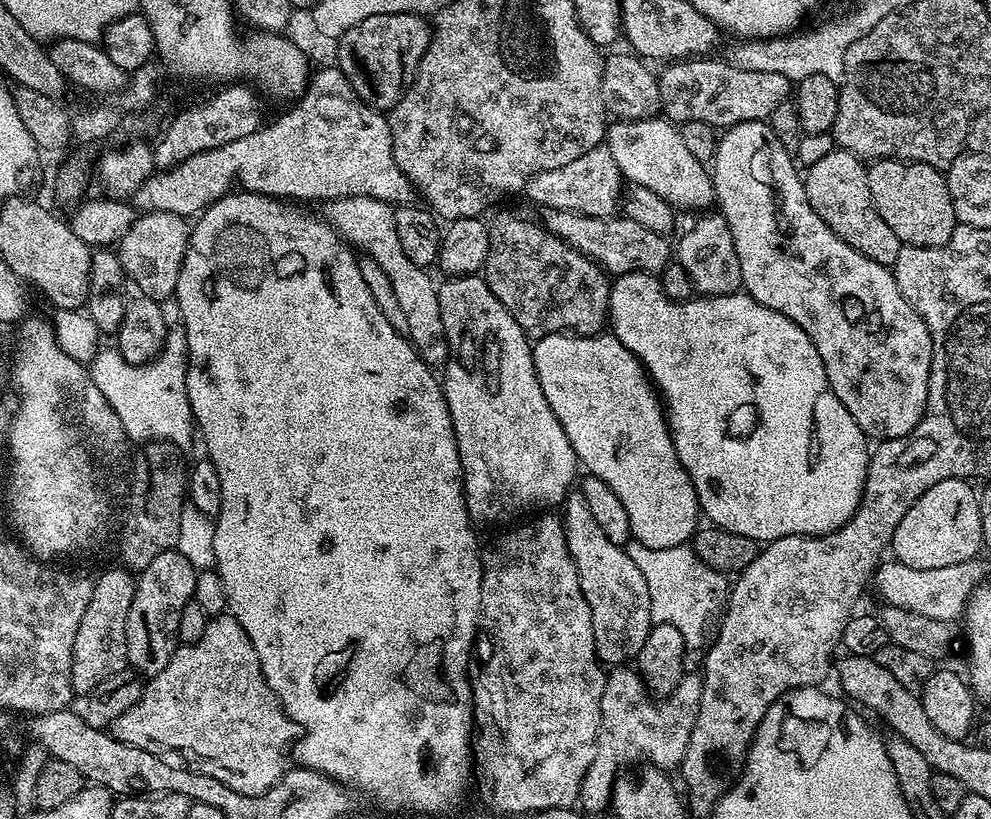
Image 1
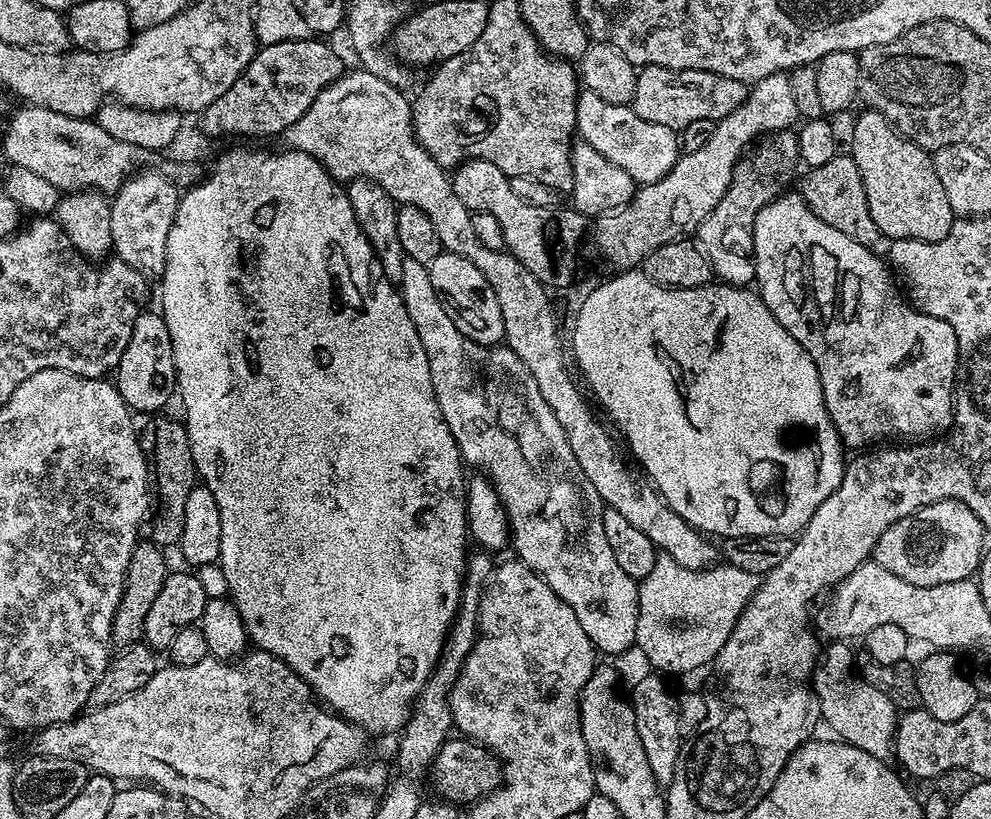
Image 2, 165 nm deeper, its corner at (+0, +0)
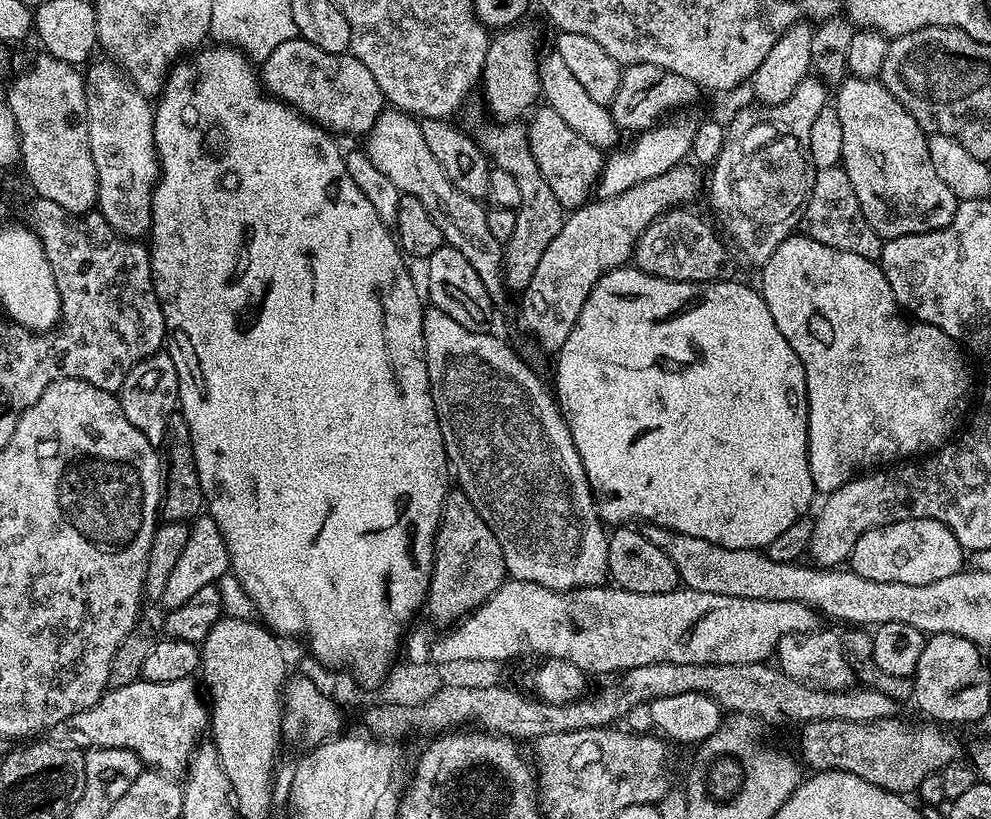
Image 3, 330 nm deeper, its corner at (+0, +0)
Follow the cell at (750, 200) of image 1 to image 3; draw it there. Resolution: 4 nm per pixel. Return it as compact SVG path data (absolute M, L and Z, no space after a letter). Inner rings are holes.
M793 234L787 236L782 242L782 246L778 246L778 250L774 250L774 254L763 265L763 268L764 273L760 276L760 284L758 283L760 296L766 302L766 306L770 306L770 314L774 318L774 323L778 325L778 330L782 330L782 338L786 338L790 342L794 354L798 354L802 366L806 370L808 461L817 493L827 494L838 490L843 484L850 482L857 474L863 473L865 470L872 470L877 466L888 466L896 461L904 462L909 457L919 457L920 451L924 451L924 454L931 453L933 450L939 449L961 427L960 415L967 410L968 395L972 392L972 376L968 373L967 366L964 365L965 353L962 351L961 345L950 339L942 330L938 330L938 326L924 324L917 319L910 322L909 317L902 314L898 307L894 294L890 290L890 282L886 282L886 274L881 270L877 261L867 260L858 254L834 250L803 234Z

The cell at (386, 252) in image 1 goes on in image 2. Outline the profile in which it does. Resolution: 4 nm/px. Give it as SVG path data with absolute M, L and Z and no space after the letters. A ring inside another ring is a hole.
M405 258L402 262L402 278L398 282L398 287L400 297L404 299L406 314L410 314L410 322L414 322L414 330L418 330L418 338L422 338L422 350L426 350L426 362L430 362L430 378L434 382L434 394L438 398L442 418L446 418L446 426L450 426L450 434L454 434L454 442L458 442L461 460L469 469L476 468L472 470L479 470L487 476L492 488L498 494L500 506L503 508L505 516L508 517L510 544L513 549L516 547L515 555L527 568L538 573L550 586L550 590L554 590L554 594L558 594L558 598L562 598L562 602L566 602L570 606L570 610L574 610L578 622L582 622L582 630L586 630L586 634L601 653L609 652L610 655L616 656L619 652L626 651L628 647L631 649L636 643L635 631L639 616L638 582L634 578L630 578L630 574L624 573L622 566L618 566L618 561L614 559L614 553L610 551L610 546L606 543L606 533L602 527L605 502L598 494L598 490L594 490L590 478L586 478L586 474L582 474L582 466L578 466L578 458L574 458L574 450L570 450L570 442L566 442L566 430L562 430L562 422L558 422L558 418L554 418L554 410L550 410L550 406L546 406L546 398L542 398L538 385L534 383L534 374L530 374L530 370L526 370L526 362L522 362L522 358L518 358L518 354L514 354L508 347L474 342L470 338L466 338L466 334L462 334L462 330L458 330L458 326L454 326L454 322L450 322L450 314L446 314L446 310L434 290L434 285L430 283L428 265Z

